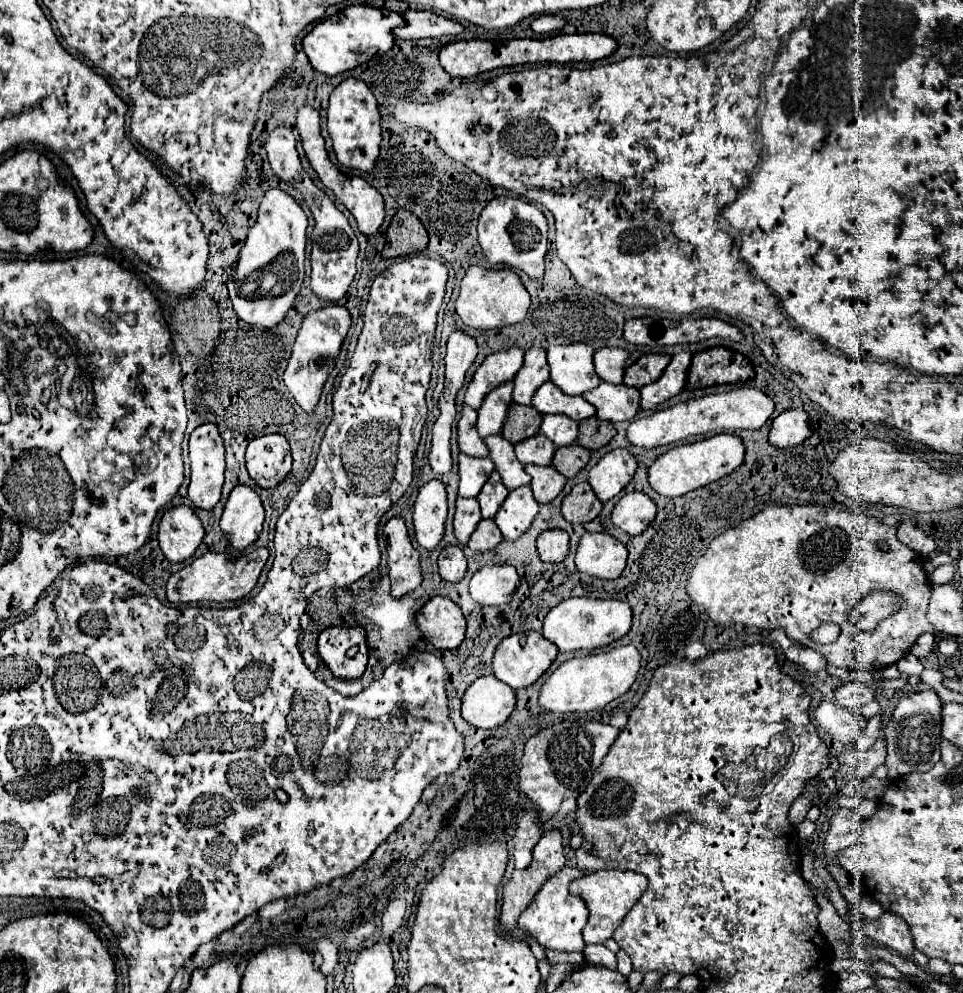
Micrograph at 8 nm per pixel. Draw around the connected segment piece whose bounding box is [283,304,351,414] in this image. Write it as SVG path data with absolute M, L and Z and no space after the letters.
M337 304L313 310L301 322L301 328L299 328L297 340L293 344L293 352L291 352L287 370L283 374L283 380L285 380L285 386L289 388L289 392L293 394L293 398L297 400L297 404L309 414L315 410L315 404L319 402L323 384L335 364L335 358L341 352L341 344L347 336L349 326L351 326L351 316L349 316L347 308L337 306Z

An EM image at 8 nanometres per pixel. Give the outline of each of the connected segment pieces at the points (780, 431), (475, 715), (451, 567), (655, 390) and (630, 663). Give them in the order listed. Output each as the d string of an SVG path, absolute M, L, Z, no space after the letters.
M787 410L779 414L769 430L769 444L775 448L797 446L811 436L809 418L805 410Z
M493 674L477 678L461 698L461 716L475 728L497 728L515 710L515 692Z
M445 546L439 554L439 574L447 582L459 582L467 572L467 560L459 546Z
M691 352L675 354L671 358L669 366L665 368L665 372L661 374L661 378L639 390L641 392L641 408L649 410L649 408L655 408L657 404L663 404L671 396L677 396L685 386L689 364L691 364Z
M633 644L611 648L601 654L575 656L563 662L543 684L539 704L549 712L591 712L599 710L611 700L623 696L637 678L641 656Z

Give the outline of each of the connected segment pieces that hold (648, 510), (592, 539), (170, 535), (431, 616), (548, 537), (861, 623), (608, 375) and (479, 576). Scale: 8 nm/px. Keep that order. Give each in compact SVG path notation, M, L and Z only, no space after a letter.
M629 492L615 504L611 512L611 522L623 532L637 536L653 522L655 512L657 508L647 494Z
M583 534L575 554L579 572L593 578L619 578L627 562L627 548L609 534Z
M189 506L167 510L159 522L159 548L171 562L185 562L203 540L203 524Z
M445 596L431 598L415 616L423 636L439 650L453 650L465 638L465 618L461 608Z
M561 528L545 530L537 538L537 550L543 562L563 562L569 554L569 534Z
M871 592L857 604L855 610L849 612L849 620L859 628L859 630L873 630L883 618L887 618L891 612L895 612L897 602L895 598L889 596L889 592Z
M601 348L595 352L595 372L603 382L621 384L623 372L639 358L639 352L629 352L621 348Z
M485 566L477 570L469 582L469 594L483 606L499 606L511 600L519 584L519 574L513 566Z

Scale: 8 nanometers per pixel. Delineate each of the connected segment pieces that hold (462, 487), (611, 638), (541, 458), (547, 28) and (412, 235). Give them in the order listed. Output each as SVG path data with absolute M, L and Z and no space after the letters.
M459 454L459 496L475 498L493 470L495 466L491 458L473 458Z
M567 598L549 610L543 624L543 636L553 642L561 652L595 650L609 646L625 636L631 628L631 608L621 600L595 600L595 598Z
M535 434L523 442L515 444L515 454L521 464L537 464L537 466L549 466L555 454L555 446L549 438L543 434Z
M549 14L535 18L533 24L531 24L535 34L547 34L547 32L553 32L553 30L563 28L563 26L565 26L565 18L561 18L561 16L549 16Z
M399 210L385 234L387 244L383 248L383 258L397 258L415 254L427 248L427 232L417 216L409 210Z

